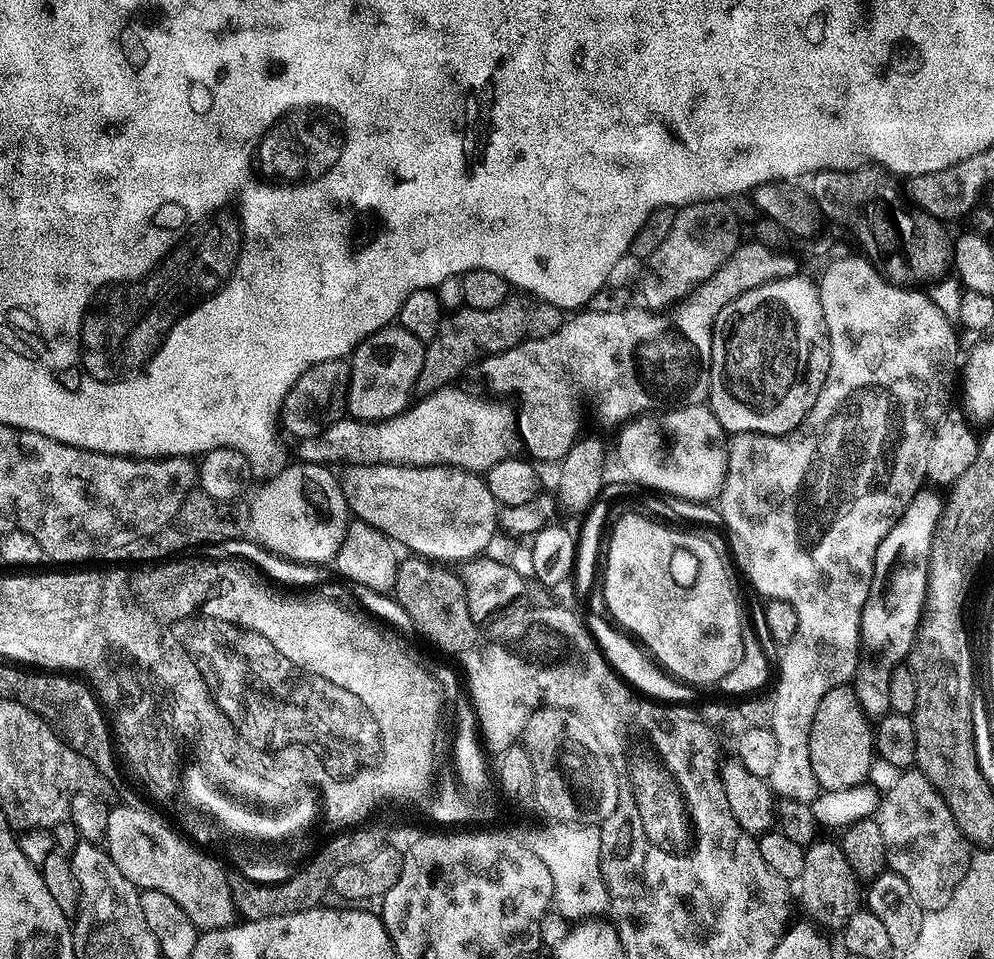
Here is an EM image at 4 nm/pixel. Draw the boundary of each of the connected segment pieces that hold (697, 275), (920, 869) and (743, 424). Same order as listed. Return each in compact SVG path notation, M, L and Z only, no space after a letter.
M707 200L701 204L685 204L677 211L670 234L666 234L662 246L654 250L650 271L642 284L643 303L649 309L657 310L667 304L676 304L683 296L691 297L736 253L742 237L740 224L730 205L728 202Z
M904 770L897 776L900 777L889 786L888 793L883 793L874 817L882 826L888 868L906 880L924 913L937 912L954 898L958 882L966 878L974 848L958 826L950 806L946 806L923 772Z
M797 274L758 286L730 302L712 326L712 361L707 403L725 433L760 432L763 436L795 433L822 394L830 370L830 338L822 318L820 289Z

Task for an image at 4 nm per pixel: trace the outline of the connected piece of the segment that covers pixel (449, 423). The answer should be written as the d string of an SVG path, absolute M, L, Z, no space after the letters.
M456 387L427 393L392 420L363 422L345 418L334 422L322 434L299 441L299 459L305 464L323 466L402 464L409 468L447 466L487 473L498 461L510 456L504 441L504 416L496 405L474 400Z

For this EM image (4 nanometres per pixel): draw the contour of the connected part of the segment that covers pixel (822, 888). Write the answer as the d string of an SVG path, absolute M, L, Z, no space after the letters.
M817 838L805 847L798 887L800 887L801 906L825 929L843 929L850 914L854 914L862 904L861 881L856 879L854 870L850 870L850 862L846 862L846 854L842 852L835 839Z

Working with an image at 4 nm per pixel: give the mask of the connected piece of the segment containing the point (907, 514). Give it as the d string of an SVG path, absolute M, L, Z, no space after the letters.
M925 486L910 498L910 506L902 514L902 518L882 538L882 546L878 546L878 554L874 558L874 574L870 594L866 598L866 606L862 610L860 619L860 647L862 659L860 667L856 669L854 687L862 710L870 718L887 716L892 712L890 706L890 676L894 670L901 667L912 653L912 643L916 640L916 632L920 628L920 618L924 615L924 603L928 597L928 563L930 550L936 537L936 524L944 514L945 497L940 497L937 489Z

